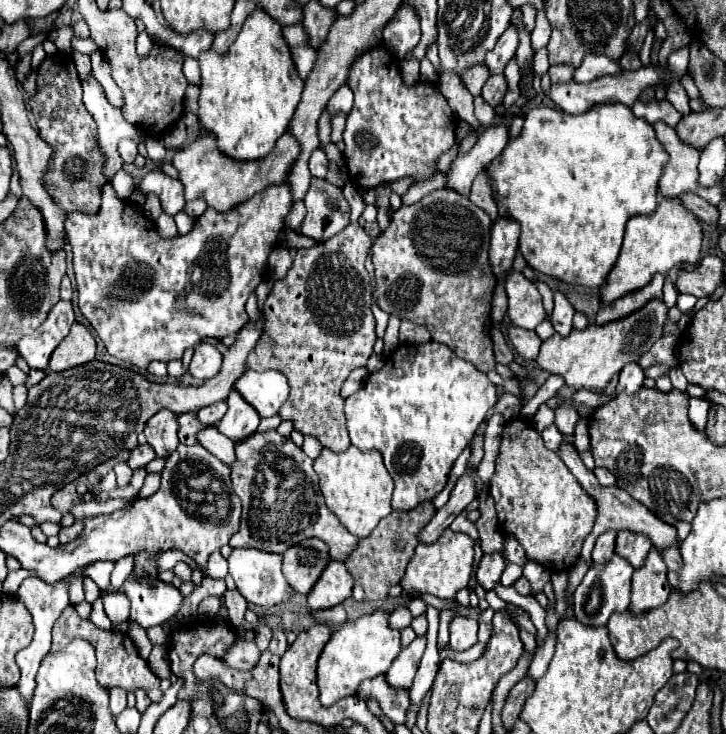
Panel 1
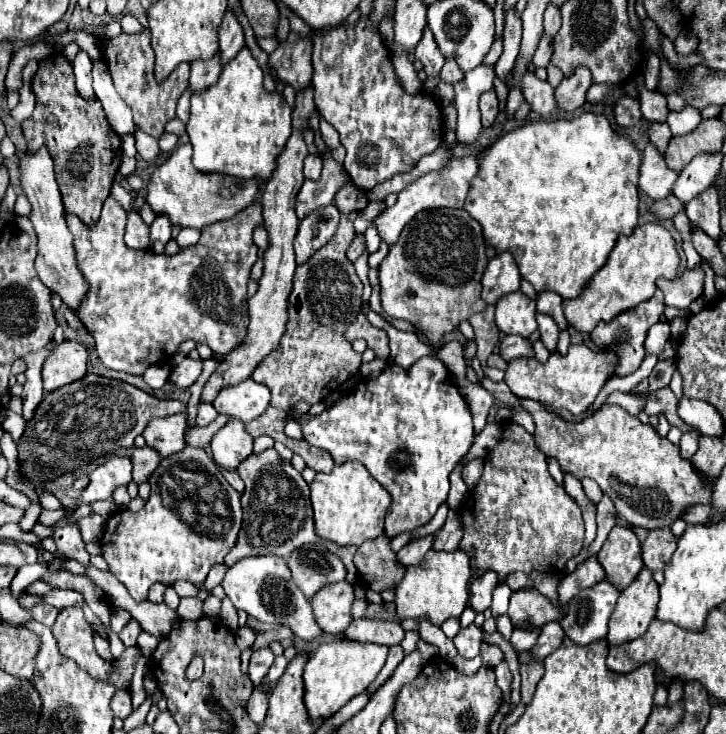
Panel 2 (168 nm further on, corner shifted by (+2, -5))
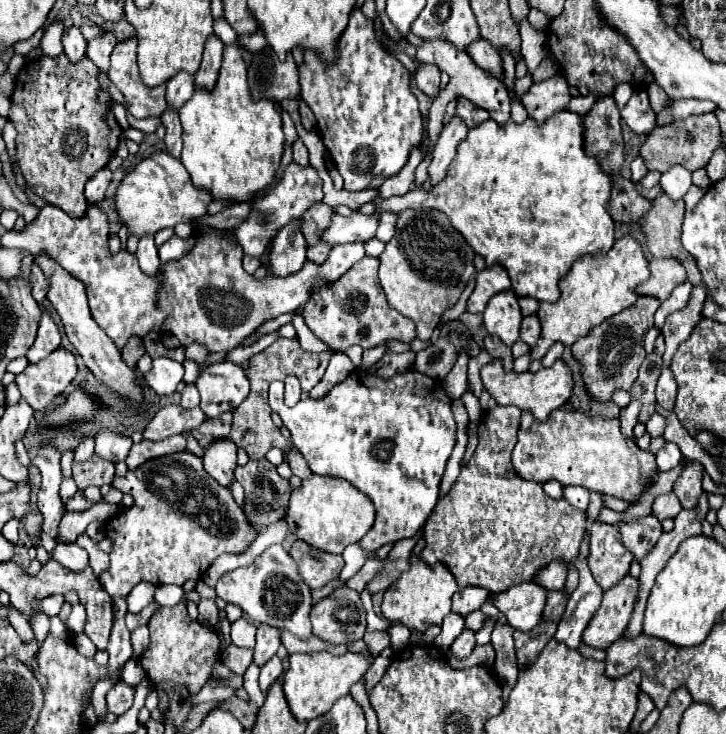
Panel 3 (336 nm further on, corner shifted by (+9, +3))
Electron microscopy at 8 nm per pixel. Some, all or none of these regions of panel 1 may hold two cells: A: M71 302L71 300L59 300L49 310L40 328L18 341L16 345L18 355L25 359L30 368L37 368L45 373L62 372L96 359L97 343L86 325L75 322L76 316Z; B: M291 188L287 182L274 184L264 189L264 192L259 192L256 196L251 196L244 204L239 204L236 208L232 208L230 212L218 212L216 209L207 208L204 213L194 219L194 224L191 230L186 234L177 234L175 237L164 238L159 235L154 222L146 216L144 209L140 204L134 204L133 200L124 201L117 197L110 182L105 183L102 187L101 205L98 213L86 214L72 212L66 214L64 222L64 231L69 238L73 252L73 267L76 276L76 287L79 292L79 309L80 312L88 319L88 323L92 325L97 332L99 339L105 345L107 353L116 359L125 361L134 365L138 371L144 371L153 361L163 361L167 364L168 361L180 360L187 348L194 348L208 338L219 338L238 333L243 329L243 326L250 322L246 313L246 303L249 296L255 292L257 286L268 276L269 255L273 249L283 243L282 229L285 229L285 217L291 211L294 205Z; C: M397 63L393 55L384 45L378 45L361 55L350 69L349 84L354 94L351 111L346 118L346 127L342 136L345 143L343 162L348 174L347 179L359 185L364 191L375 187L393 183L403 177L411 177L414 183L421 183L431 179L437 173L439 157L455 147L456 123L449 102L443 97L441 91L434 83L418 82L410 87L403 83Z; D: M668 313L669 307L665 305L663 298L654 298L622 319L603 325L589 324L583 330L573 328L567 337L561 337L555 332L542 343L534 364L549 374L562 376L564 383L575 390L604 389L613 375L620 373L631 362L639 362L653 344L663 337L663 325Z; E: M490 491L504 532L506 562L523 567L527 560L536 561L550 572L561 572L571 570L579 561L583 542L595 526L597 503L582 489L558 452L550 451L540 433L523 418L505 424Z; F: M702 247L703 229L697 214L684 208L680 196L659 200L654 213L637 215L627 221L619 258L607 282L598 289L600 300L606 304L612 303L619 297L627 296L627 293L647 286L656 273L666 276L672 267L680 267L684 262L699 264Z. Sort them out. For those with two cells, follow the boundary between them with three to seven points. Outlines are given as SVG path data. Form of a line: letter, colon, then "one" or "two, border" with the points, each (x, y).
A: two, border (74, 321), (66, 335), (49, 356), (47, 367), (50, 370)
B: one
C: one
D: one
E: two, border (504, 534), (511, 534), (518, 540), (528, 559)
F: one

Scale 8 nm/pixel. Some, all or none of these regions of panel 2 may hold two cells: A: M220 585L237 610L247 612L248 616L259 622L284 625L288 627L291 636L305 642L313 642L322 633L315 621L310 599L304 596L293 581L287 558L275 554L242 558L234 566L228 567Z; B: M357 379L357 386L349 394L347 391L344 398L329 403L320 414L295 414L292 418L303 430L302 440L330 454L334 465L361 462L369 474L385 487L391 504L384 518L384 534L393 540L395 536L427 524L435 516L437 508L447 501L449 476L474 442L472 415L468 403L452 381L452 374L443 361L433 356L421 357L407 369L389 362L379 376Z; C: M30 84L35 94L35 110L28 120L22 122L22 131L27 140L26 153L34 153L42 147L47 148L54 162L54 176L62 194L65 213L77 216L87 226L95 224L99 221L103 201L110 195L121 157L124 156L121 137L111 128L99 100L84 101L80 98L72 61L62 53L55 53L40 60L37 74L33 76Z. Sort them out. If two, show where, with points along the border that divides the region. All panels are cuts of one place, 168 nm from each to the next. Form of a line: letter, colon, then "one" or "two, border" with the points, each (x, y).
A: one
B: one
C: one

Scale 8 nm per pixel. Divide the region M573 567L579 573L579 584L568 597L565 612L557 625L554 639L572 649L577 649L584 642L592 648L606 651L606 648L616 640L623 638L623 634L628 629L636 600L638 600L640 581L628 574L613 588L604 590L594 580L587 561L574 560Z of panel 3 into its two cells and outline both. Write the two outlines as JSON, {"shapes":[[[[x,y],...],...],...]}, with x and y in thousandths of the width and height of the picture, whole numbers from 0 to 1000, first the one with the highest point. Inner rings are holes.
{"shapes":[[[[791,763],[789,772],[798,781],[798,796],[782,813],[763,871],[795,884],[803,876],[803,862],[809,858],[811,847],[826,828],[833,804],[818,790],[809,764]]],[[[868,782],[848,798],[833,804],[825,831],[803,862],[803,875],[815,883],[833,886],[858,869],[879,817],[882,792]]]]}

